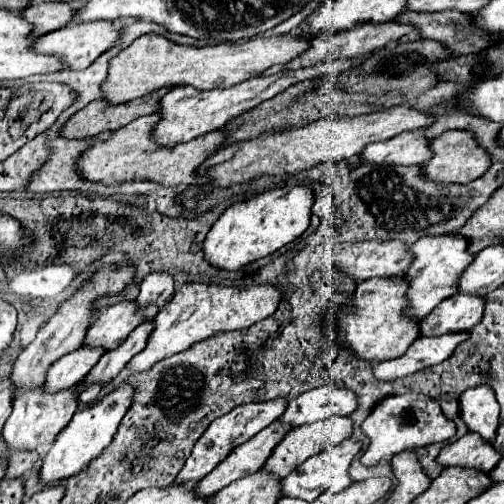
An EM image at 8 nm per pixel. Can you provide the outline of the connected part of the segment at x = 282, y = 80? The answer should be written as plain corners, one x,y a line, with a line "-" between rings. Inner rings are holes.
362,57
358,59
338,59
338,61
322,61
314,67
306,67
306,69
286,69
280,71
276,75
270,77
252,77
248,81
242,81
238,85
232,85
228,89
210,89
210,91
198,91
194,87
174,87
170,89
158,105
158,123
152,129
152,139
160,145
160,147
176,147
180,143
186,143
198,135
206,135
210,131
220,129
222,125
226,125
226,121
230,121
230,117
238,117
238,113
242,113
242,109
252,109
254,105
278,95
280,91
288,89
290,85
302,81
304,77
318,77
318,73
342,73
342,69
350,69
350,65
356,65
358,61
362,61

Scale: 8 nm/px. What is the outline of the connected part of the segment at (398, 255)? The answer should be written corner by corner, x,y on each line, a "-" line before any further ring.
374,241
374,243
344,243
336,245
332,263
342,273
356,279
356,283
374,277
400,277
408,269
412,255
408,247
398,241

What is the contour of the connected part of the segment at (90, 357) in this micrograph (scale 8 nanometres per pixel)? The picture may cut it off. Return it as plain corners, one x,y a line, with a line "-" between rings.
78,349
66,357
60,357
46,377
46,393
56,393
62,389
74,387
78,381
86,377
86,373
98,363
98,349

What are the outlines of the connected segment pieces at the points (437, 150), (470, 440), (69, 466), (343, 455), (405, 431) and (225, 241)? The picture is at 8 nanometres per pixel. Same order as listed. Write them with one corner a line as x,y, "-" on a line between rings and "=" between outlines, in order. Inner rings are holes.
446,131
436,139
428,141
428,149
432,151
432,157
424,163
422,173
428,181
436,183
468,183
486,173
490,167
490,157
478,147
472,133
468,131
=
466,433
462,439
448,443
440,449
436,463
442,467
470,467
490,473
500,459
492,443
482,441
478,433
=
122,385
116,391
112,391
110,395
106,395
102,401
96,401
96,403
88,405
86,409
76,411
74,417
70,419
70,423
66,425
66,429
62,429
56,435
56,441
50,447
50,451
42,457
42,465
38,471
40,481
44,485
50,485
50,483
68,479
68,477
78,475
84,469
88,469
90,461
94,461
112,443
116,429
130,407
130,401
132,401
132,387
=
346,439
334,447
326,447
322,449
318,455
306,459
302,463
300,469
292,471
288,477
282,479
282,487
280,487
280,495
282,497
298,497
298,499
304,499
304,501
312,501
316,499
322,491
342,491
346,489
352,481
348,477
348,467
350,467
350,461
352,457
360,451
360,443
354,441
354,439
=
406,393
406,395
392,395
380,401
372,409
372,413
364,419
362,431
370,439
370,445
362,455
362,465
372,467
372,465
378,465
380,461
392,459
396,453
402,453
402,451
412,451
432,443
446,443
456,435
456,425
442,413
442,409
438,409
438,403
434,399
416,395
416,393
-
414,401
424,401
426,409
422,411
412,407
=
302,185
268,191
250,201
234,203
220,215
220,219
208,231
202,245
204,259
212,267
238,271
244,265
278,251
280,247
288,245
308,229
312,203
314,203
312,191

